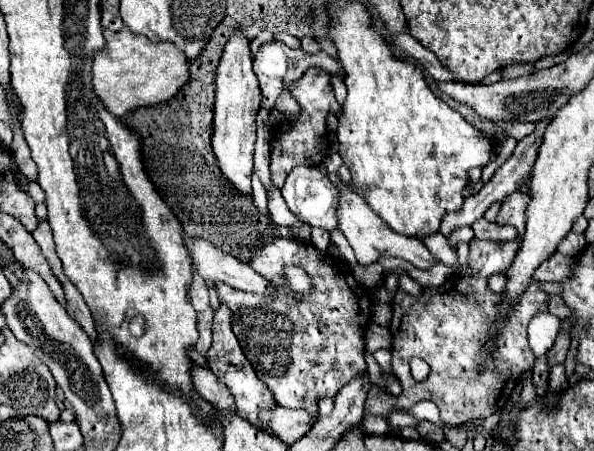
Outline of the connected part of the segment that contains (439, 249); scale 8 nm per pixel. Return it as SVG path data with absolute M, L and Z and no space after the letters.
M435 233L435 235L429 235L427 239L423 239L425 247L431 251L431 255L435 259L439 259L441 263L445 263L447 267L453 267L457 263L457 251L451 247L449 239L443 237L441 233Z

